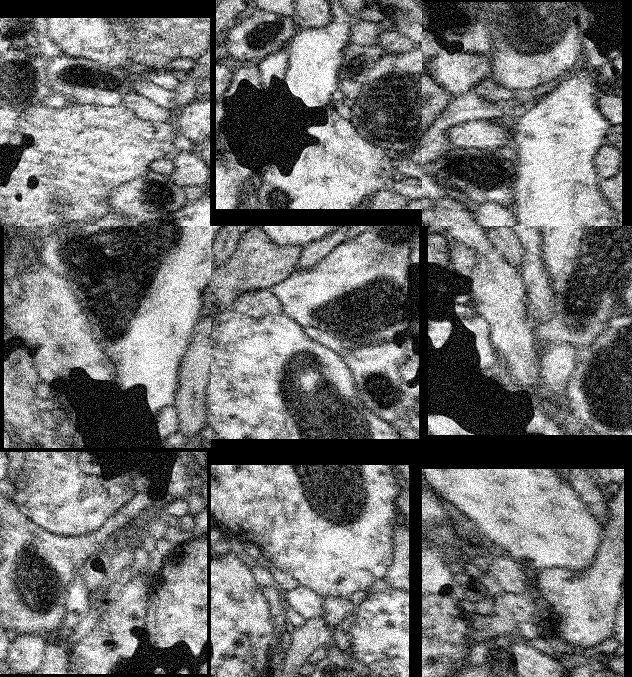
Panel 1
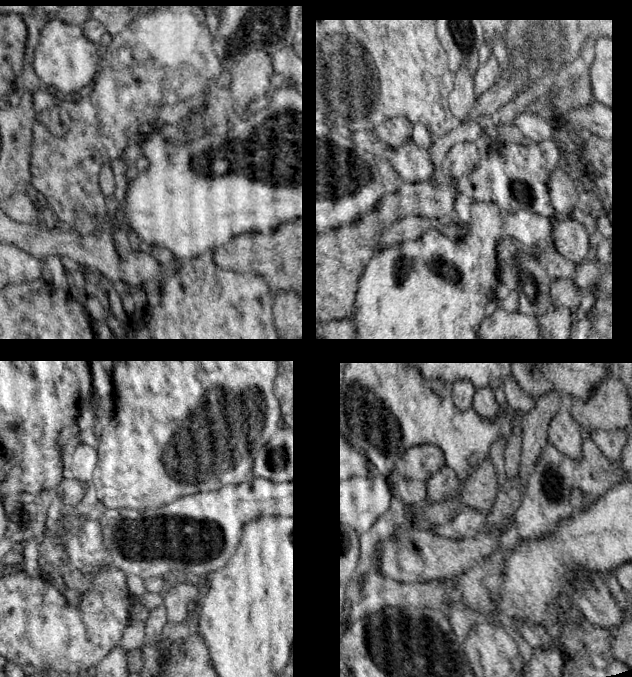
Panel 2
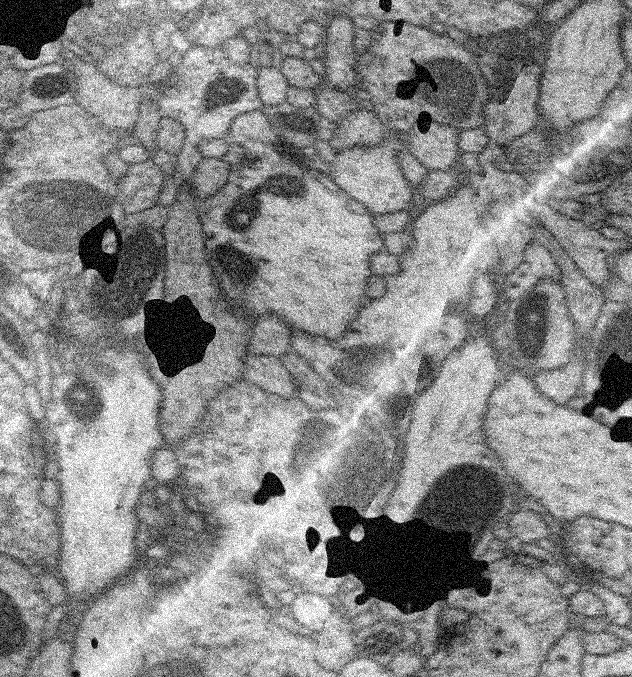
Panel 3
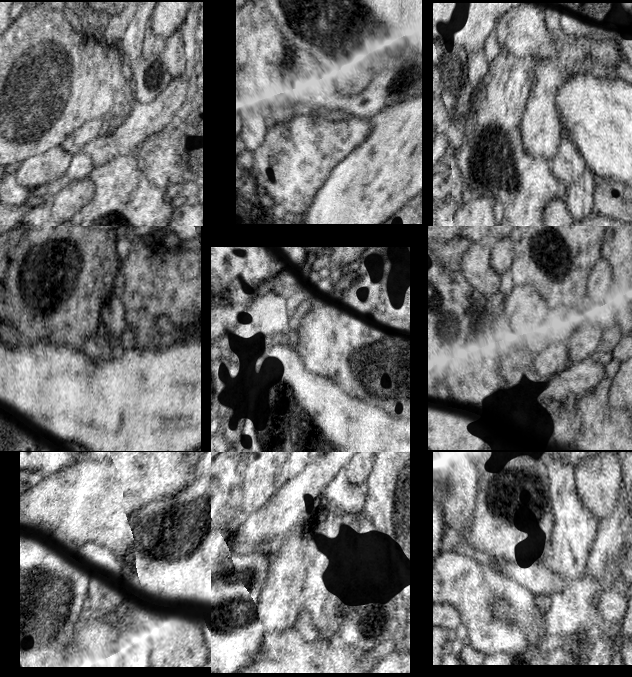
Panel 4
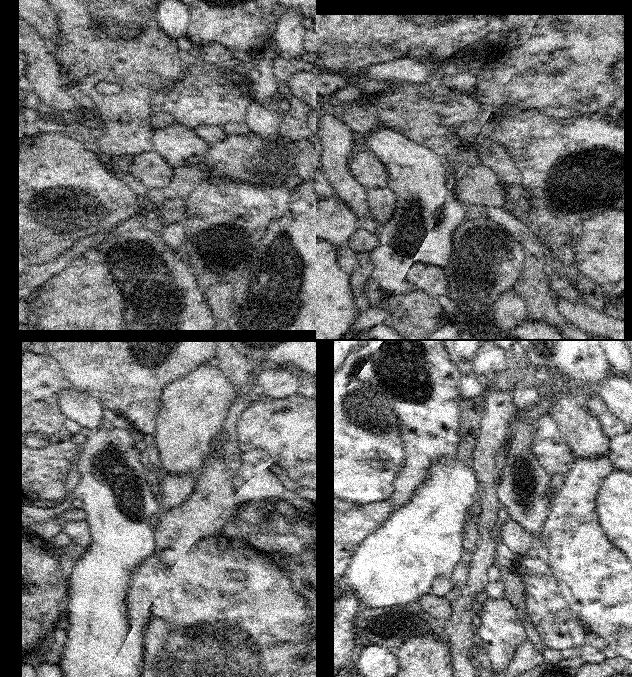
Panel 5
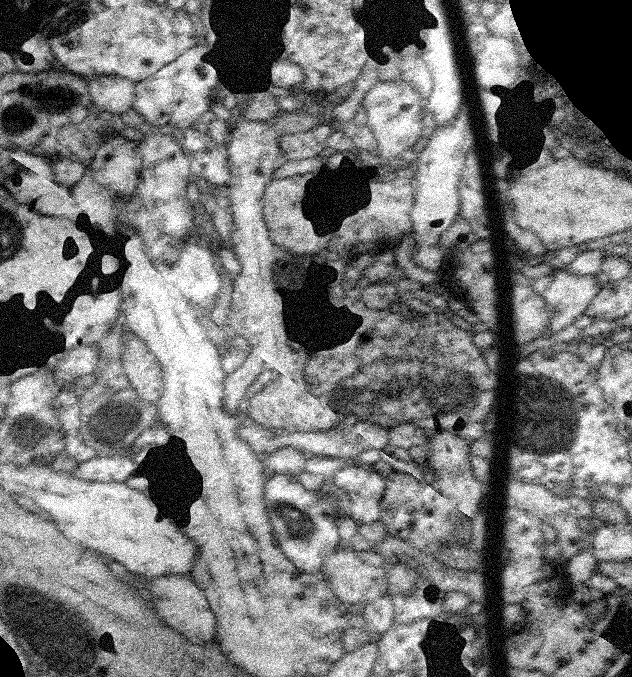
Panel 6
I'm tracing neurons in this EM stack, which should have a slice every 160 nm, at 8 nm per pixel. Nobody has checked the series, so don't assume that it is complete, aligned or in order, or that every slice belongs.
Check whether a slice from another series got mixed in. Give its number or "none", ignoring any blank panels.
6

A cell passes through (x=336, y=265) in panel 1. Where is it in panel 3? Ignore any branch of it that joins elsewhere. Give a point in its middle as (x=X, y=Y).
(x=439, y=268)

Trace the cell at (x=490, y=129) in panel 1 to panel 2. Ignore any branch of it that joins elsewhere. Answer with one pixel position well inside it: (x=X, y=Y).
(x=565, y=435)

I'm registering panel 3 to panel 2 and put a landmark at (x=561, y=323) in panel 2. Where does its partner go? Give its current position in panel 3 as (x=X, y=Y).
(x=371, y=110)

